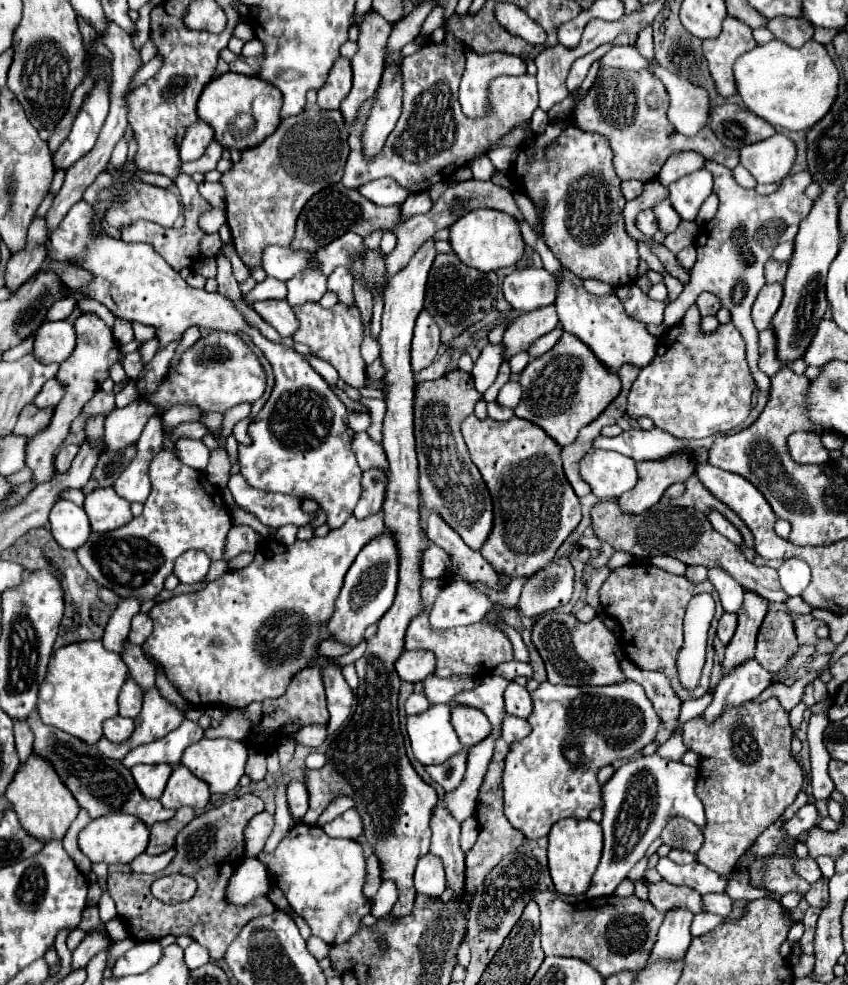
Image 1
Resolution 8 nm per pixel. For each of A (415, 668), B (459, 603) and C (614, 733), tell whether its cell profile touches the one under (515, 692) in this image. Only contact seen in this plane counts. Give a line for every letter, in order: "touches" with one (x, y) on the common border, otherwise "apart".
A: apart
B: apart
C: touches (531, 706)

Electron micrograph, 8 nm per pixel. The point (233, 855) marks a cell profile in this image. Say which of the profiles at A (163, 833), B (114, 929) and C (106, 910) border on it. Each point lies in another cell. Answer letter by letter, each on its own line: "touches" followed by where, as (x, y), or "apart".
A: touches (181, 829)
B: touches (124, 924)
C: touches (112, 901)

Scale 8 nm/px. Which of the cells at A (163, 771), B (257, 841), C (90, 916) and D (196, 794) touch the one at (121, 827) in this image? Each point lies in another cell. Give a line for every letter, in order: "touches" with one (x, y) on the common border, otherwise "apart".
A: apart
B: apart
C: apart
D: apart

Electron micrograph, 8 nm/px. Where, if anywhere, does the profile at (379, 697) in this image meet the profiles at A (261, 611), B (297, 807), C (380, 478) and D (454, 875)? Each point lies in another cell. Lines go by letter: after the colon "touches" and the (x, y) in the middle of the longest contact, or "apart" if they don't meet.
A: touches (383, 520)
B: touches (307, 801)
C: touches (385, 489)
D: touches (429, 823)

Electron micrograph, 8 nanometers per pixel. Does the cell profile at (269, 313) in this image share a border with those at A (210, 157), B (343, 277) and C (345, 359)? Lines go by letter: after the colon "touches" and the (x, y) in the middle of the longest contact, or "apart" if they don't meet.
A: apart
B: apart
C: touches (297, 320)

